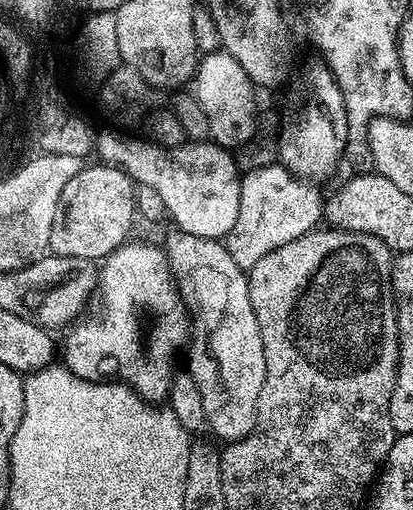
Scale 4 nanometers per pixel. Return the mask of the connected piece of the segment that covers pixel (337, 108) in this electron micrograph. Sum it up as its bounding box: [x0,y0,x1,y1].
[278,61,348,184]

